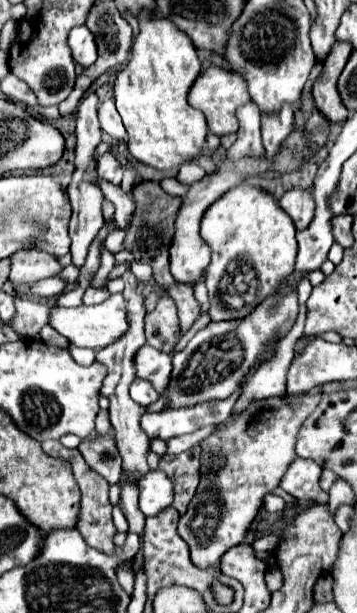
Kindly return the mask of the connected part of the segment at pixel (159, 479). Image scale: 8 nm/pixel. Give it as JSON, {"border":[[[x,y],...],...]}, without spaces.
{"border":[[[162,470],[148,472],[140,482],[140,510],[146,516],[156,516],[158,512],[172,506],[174,484]]]}

